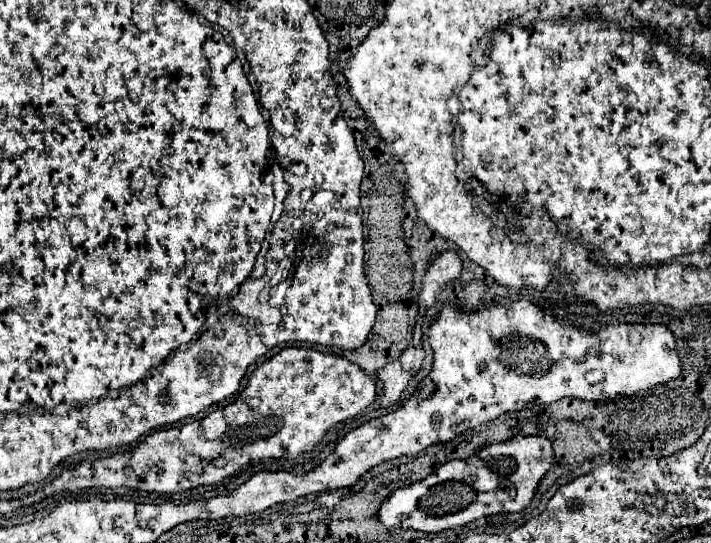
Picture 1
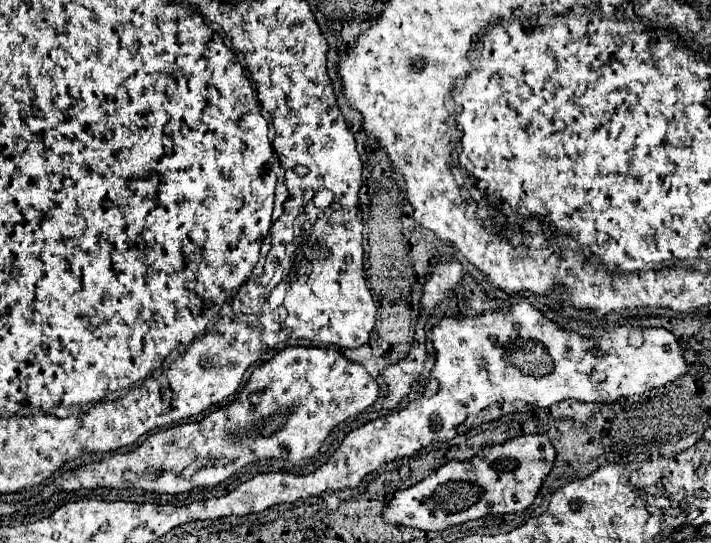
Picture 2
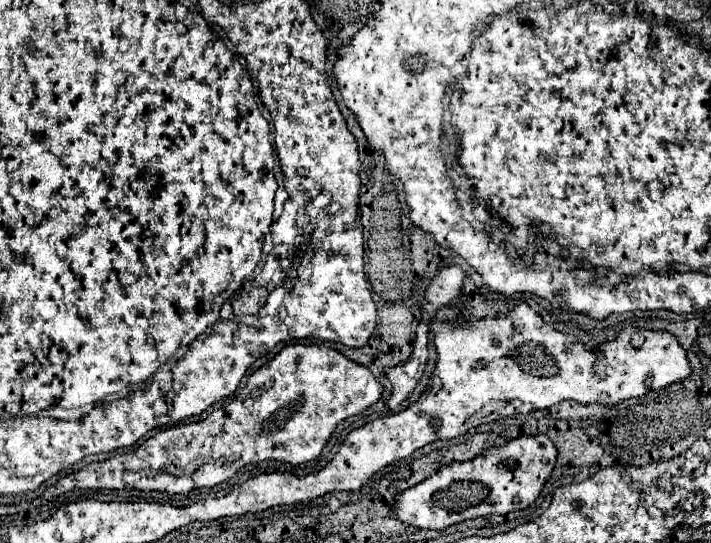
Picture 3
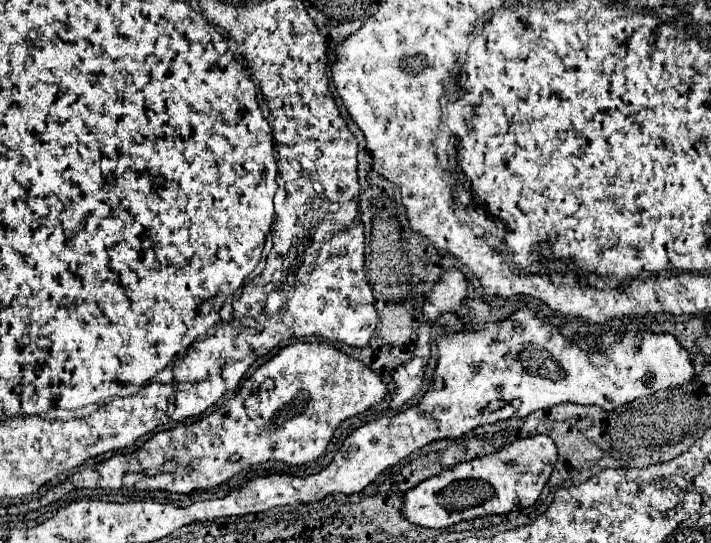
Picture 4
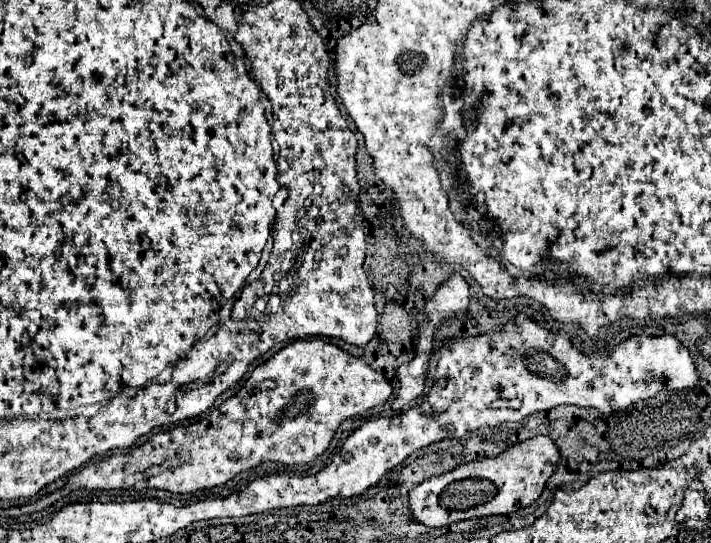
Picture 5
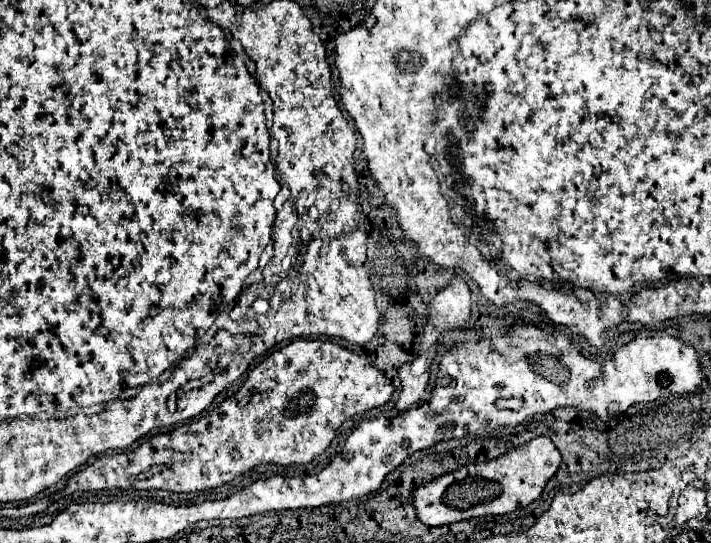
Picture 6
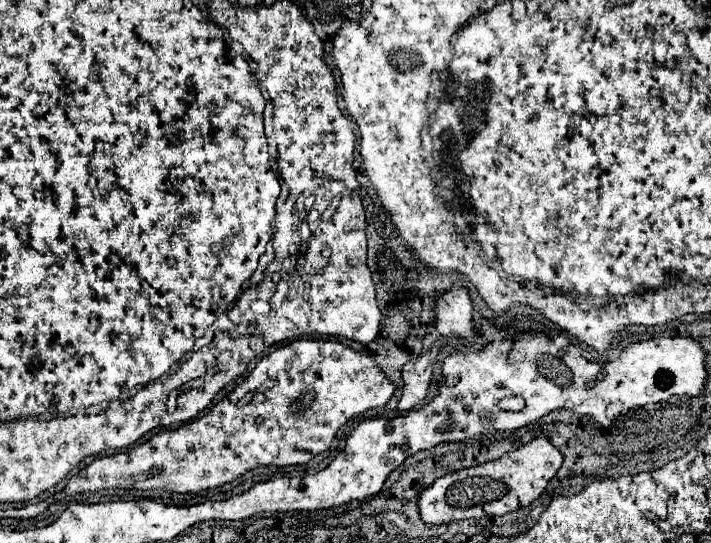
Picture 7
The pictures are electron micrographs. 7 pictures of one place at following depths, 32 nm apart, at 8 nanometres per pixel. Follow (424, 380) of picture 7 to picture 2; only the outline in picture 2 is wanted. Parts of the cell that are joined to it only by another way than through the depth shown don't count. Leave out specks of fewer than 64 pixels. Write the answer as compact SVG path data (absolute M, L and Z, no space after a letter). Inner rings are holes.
M416 328L414 342L408 356L398 364L388 366L382 372L382 378L388 382L388 396L384 400L384 406L388 410L394 410L402 402L402 398L408 396L412 384L416 382L418 374L423 370L423 364L428 356L425 341L425 331L422 328Z

